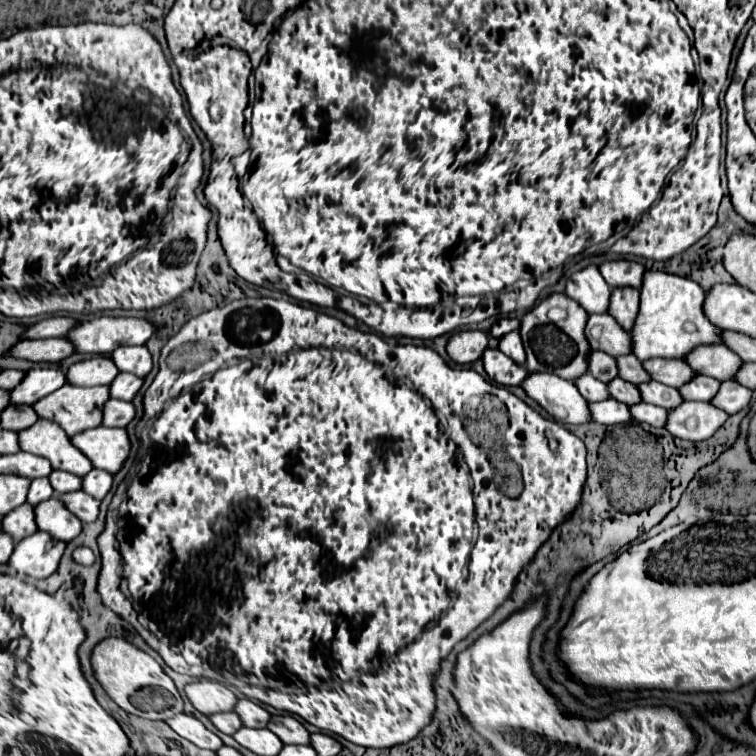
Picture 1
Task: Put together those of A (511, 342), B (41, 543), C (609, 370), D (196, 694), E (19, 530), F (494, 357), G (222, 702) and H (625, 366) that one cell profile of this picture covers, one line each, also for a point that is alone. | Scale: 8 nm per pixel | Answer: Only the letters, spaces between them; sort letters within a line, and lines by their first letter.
A
B
C
D G
E
F
H

